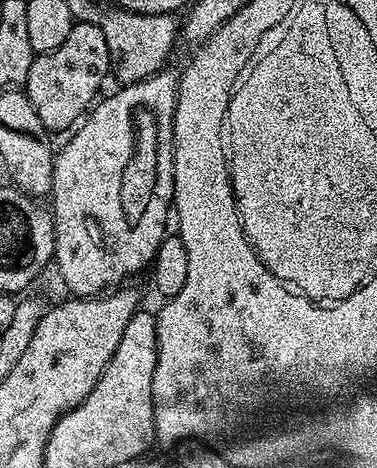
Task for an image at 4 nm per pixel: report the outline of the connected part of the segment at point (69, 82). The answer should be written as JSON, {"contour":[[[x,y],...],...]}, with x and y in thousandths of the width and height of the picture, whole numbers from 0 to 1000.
{"contour":[[[204,45],[188,58],[188,75],[178,75],[146,109],[90,120],[61,197],[82,212],[82,229],[93,229],[93,246],[103,246],[103,263],[114,263],[119,276],[191,278],[260,214],[286,156],[292,162],[294,124],[273,66],[244,45]]]}

